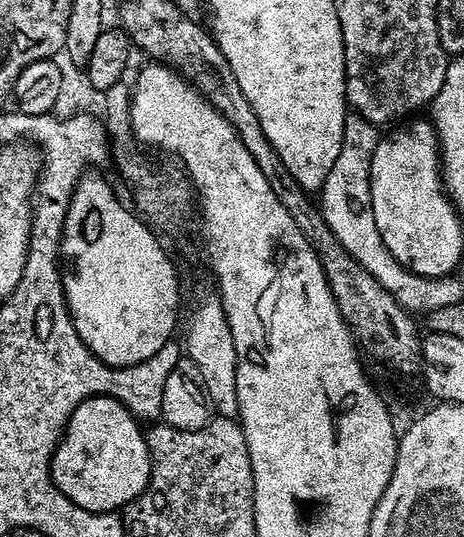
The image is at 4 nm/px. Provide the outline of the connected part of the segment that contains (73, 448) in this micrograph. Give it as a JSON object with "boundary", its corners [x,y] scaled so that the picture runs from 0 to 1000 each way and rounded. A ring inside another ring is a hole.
{"boundary":[[[200,737],[172,749],[108,855],[116,903],[157,939],[192,953],[269,948],[323,898],[323,840],[308,799],[297,795],[293,777],[239,737]]]}

